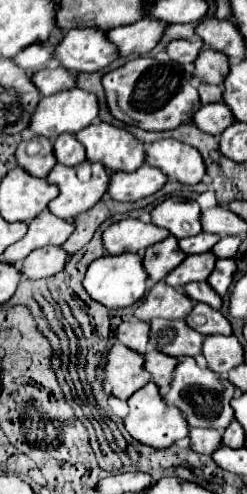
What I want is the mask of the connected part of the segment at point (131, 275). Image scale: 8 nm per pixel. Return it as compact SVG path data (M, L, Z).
M122 253L122 255L102 255L100 259L92 261L86 277L84 277L84 289L88 291L88 295L106 305L108 309L122 309L122 307L130 307L136 301L142 299L144 291L146 291L146 271L142 267L142 257L136 253Z

